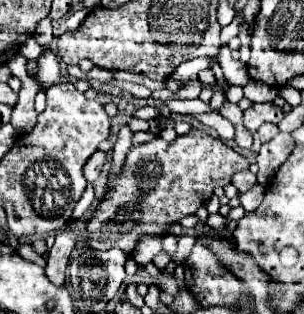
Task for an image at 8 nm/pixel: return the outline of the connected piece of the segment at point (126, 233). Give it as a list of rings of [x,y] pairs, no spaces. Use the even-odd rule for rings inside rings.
[[[191,129],[189,135],[165,143],[155,137],[149,143],[135,145],[123,163],[123,169],[107,185],[105,197],[95,213],[87,219],[85,249],[111,249],[117,247],[127,257],[135,253],[139,235],[167,235],[169,227],[187,215],[195,215],[199,205],[207,203],[215,187],[225,187],[237,171],[249,169],[243,155],[227,147],[223,141]]]

